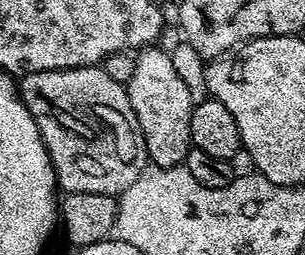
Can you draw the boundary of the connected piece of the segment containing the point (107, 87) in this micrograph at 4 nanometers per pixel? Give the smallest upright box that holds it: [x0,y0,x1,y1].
[17,65,148,197]

